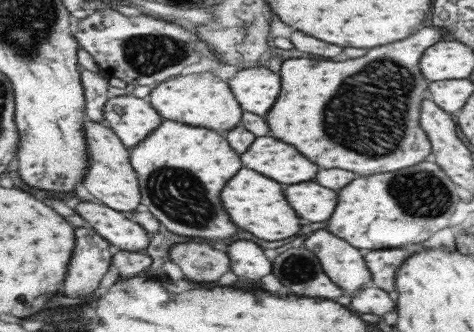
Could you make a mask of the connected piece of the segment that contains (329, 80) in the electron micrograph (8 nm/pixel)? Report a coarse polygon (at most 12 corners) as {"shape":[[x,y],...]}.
{"shape":[[426,27],[289,59],[270,135],[360,176],[428,159]]}

